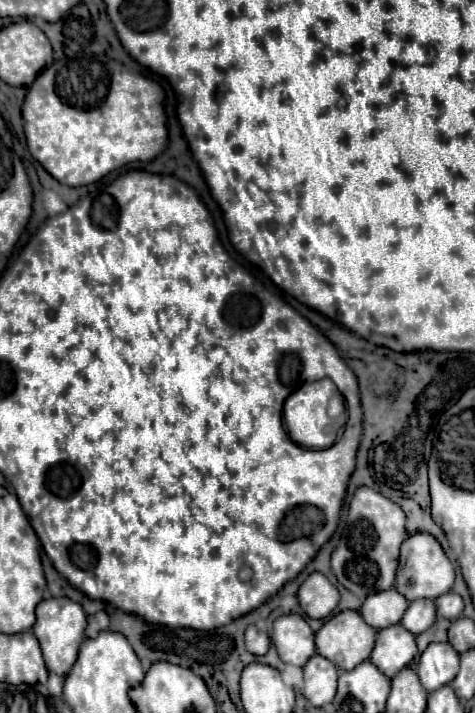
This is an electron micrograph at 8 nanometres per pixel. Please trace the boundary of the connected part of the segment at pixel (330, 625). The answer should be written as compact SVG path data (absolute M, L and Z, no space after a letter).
M341 611L333 615L315 633L317 653L333 661L339 669L353 669L369 659L377 631L365 625L359 611Z

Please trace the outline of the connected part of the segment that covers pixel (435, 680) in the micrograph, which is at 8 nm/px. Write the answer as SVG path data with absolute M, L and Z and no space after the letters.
M429 643L417 663L417 675L429 693L451 683L457 669L459 653L449 643Z

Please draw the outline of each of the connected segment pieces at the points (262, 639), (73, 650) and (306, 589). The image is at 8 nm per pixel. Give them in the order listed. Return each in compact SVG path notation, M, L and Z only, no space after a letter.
M249 625L245 631L245 645L253 655L265 655L269 649L269 637L265 631L259 631L255 625Z
M67 597L43 599L37 605L37 621L33 625L33 633L41 643L41 651L43 651L43 657L45 657L49 671L53 671L57 675L69 673L69 669L73 667L73 663L77 659L77 651L83 641L85 627L87 627L87 615L85 615L83 607Z
M319 571L311 573L297 591L303 611L313 619L323 619L333 613L339 603L337 587Z

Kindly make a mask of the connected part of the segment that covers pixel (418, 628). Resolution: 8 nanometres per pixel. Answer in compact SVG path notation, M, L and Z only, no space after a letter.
M421 599L421 601L411 601L409 609L405 611L405 617L401 619L401 625L405 629L409 629L413 635L423 633L425 629L429 629L435 621L435 603L429 599Z

